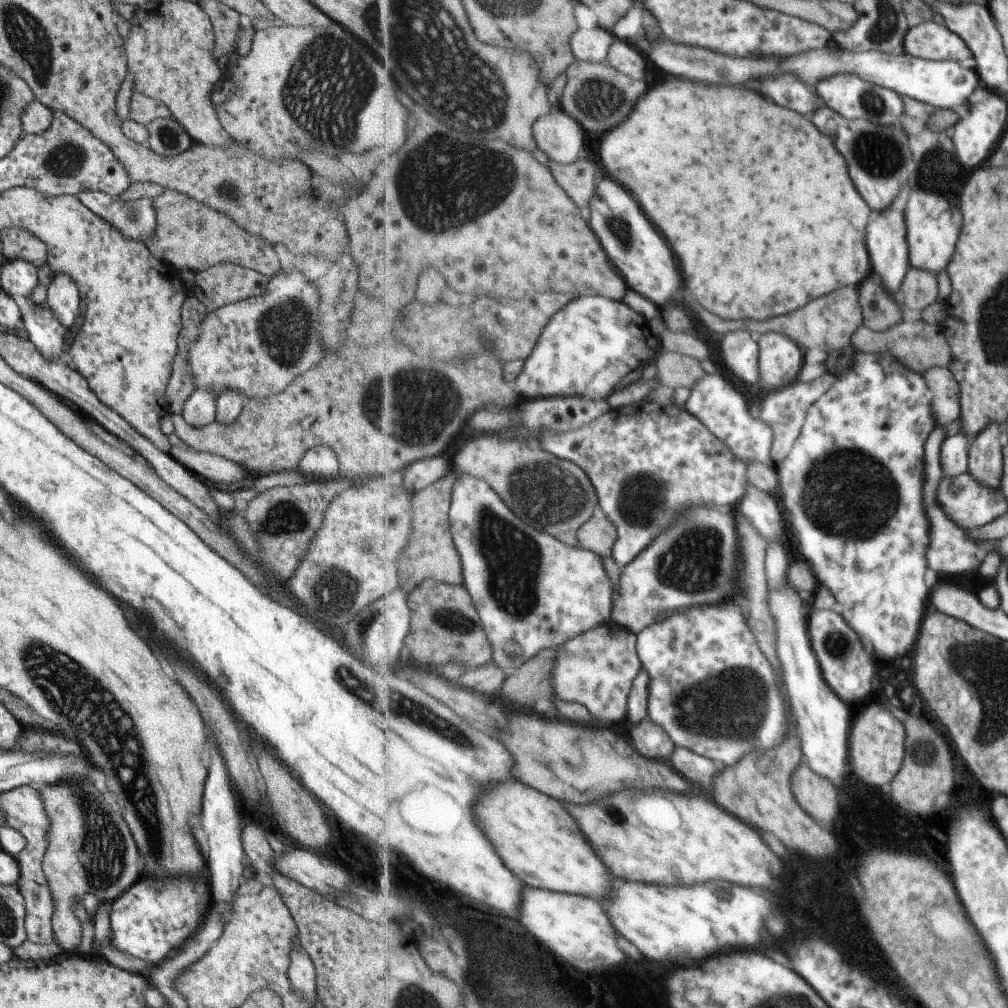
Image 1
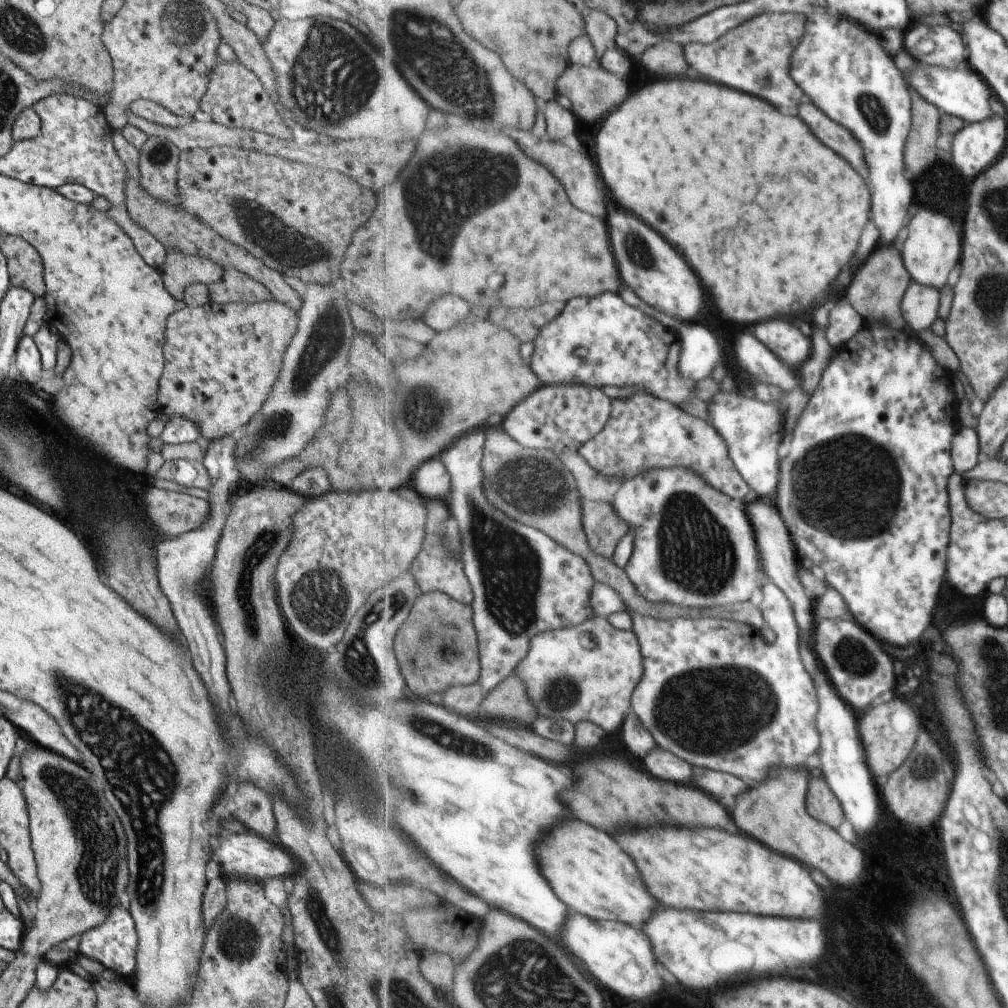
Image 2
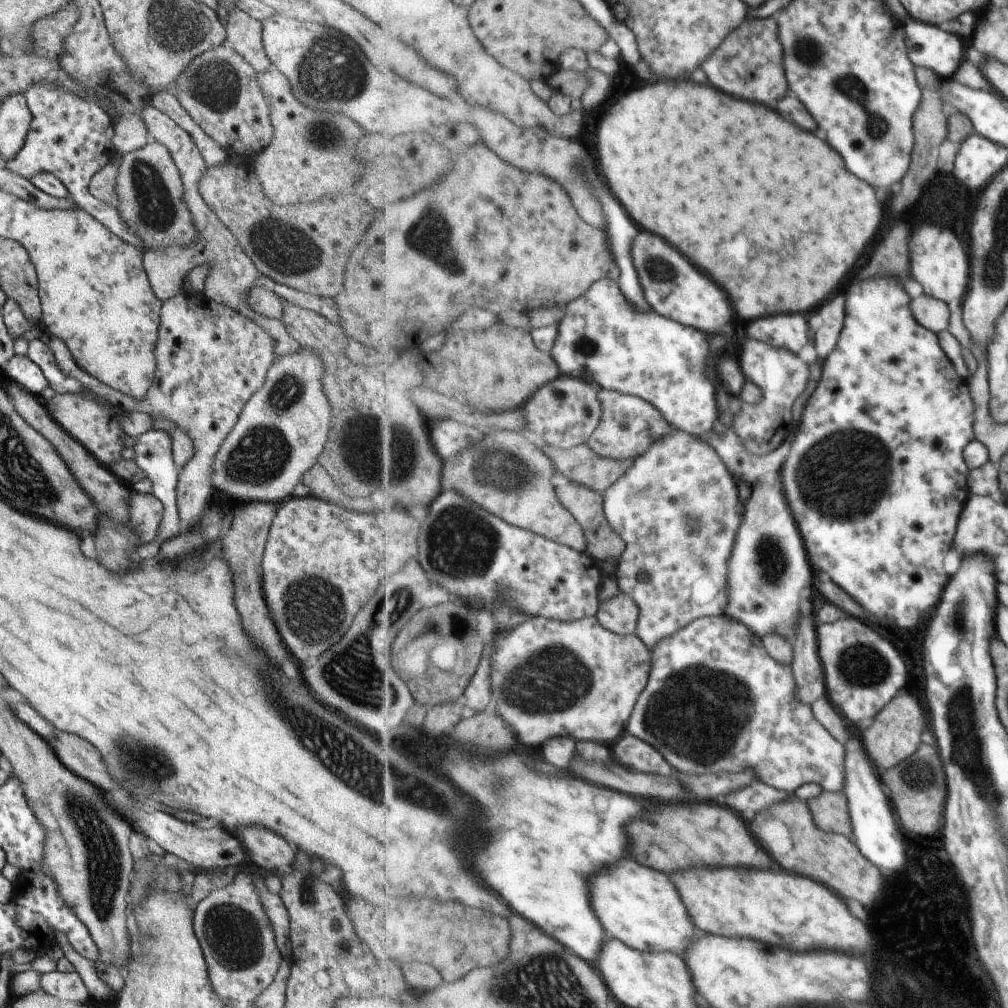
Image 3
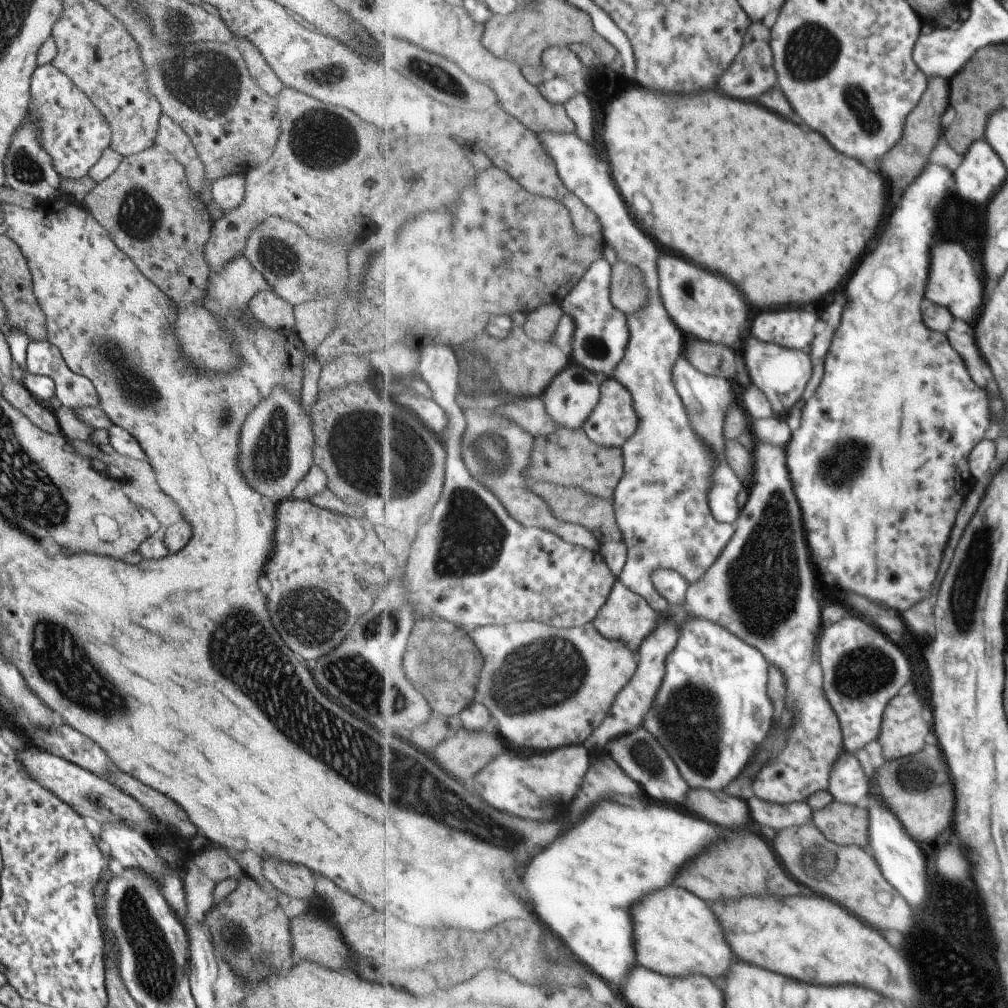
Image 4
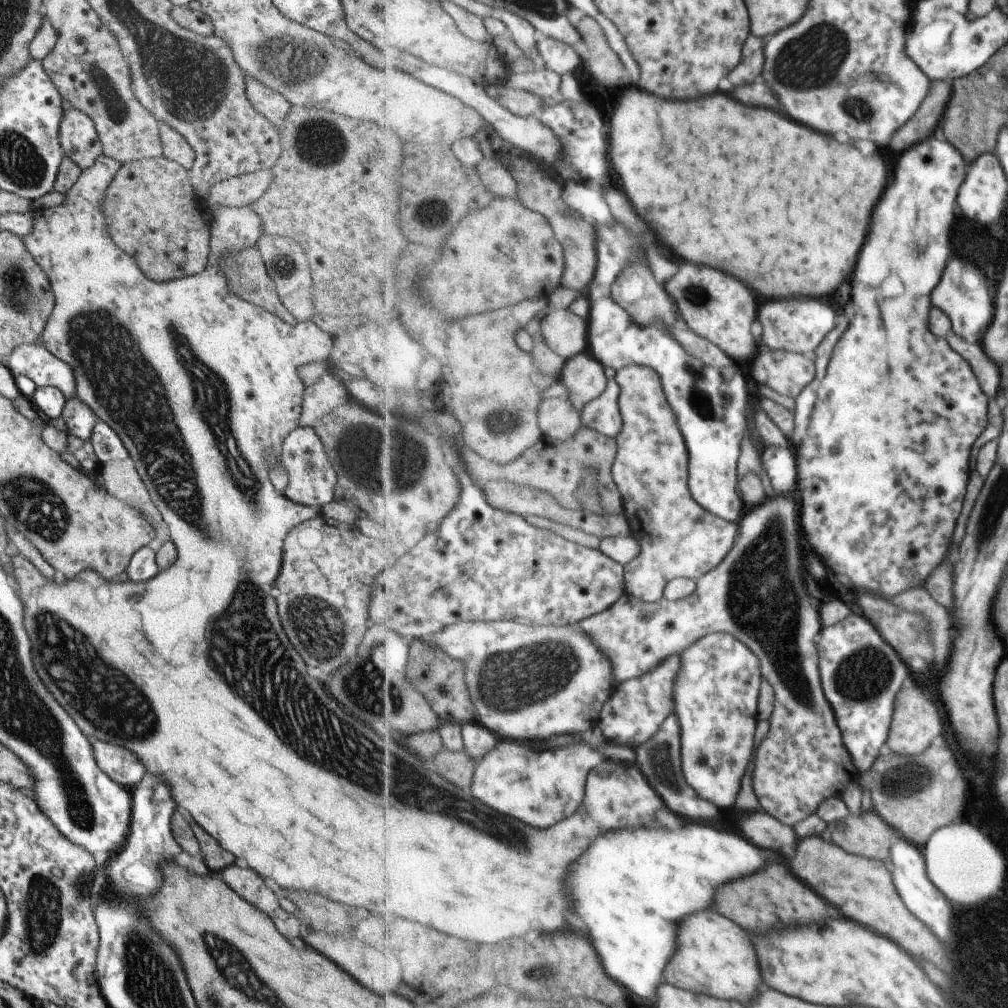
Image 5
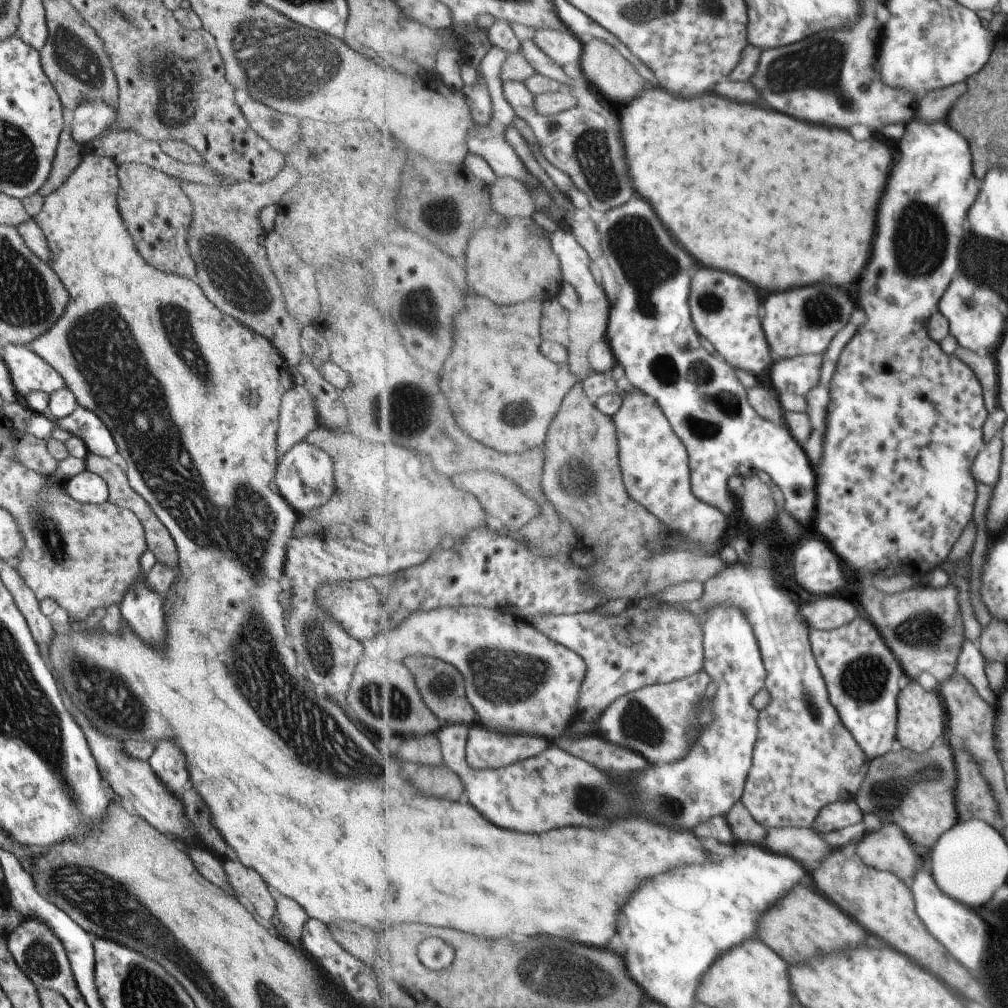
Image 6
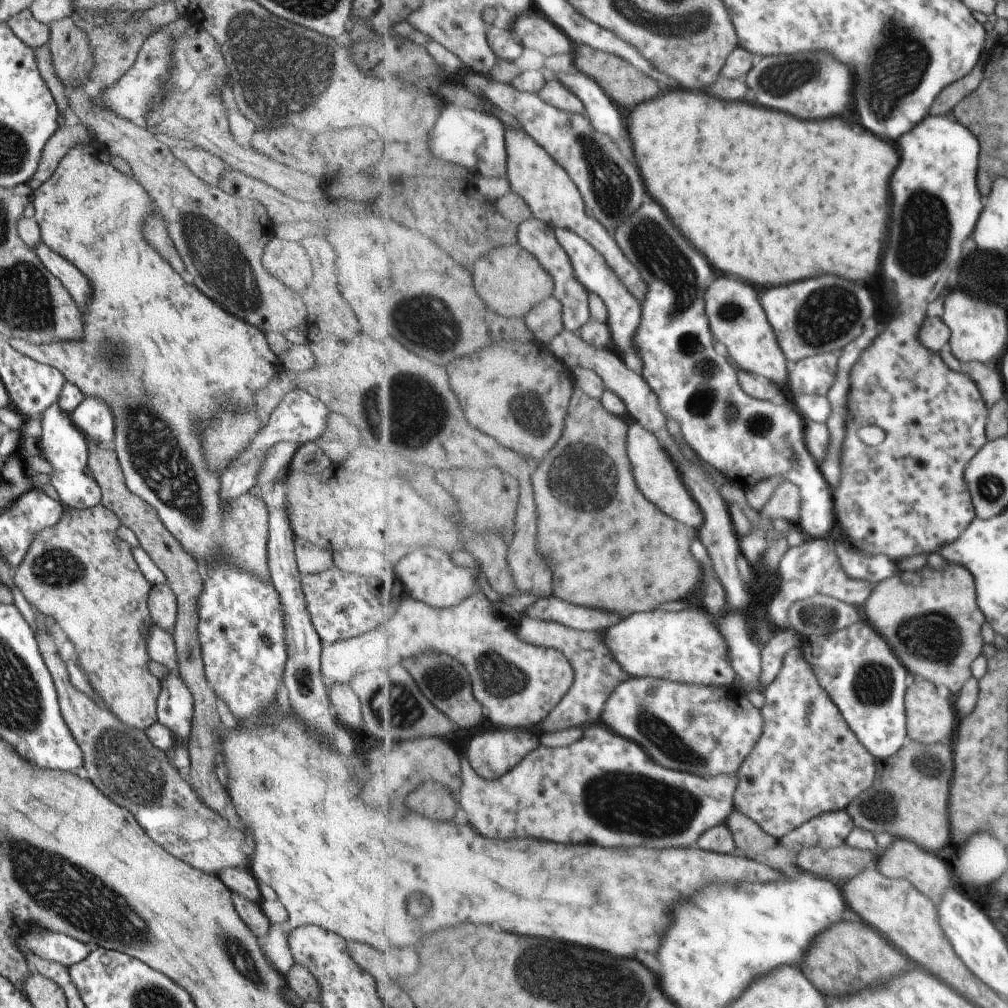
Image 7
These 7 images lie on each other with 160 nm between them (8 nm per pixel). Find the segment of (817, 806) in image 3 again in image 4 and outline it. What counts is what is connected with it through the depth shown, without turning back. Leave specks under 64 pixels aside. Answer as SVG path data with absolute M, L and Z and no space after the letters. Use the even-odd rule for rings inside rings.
M833 801L826 809L814 810L812 820L834 843L857 845L868 850L869 818L864 805L848 805Z

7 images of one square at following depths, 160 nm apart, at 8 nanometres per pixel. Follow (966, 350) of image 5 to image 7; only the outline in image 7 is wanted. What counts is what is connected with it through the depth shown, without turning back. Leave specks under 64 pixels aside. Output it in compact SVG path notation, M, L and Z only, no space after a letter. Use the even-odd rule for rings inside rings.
M950 344L945 345L944 349L939 353L953 370L963 371L978 384L989 410L1005 396L1005 394L1001 394L1001 392L1005 392L1003 378L1001 378L999 372L995 372L995 368L991 370L987 364L979 361L963 362L955 356Z

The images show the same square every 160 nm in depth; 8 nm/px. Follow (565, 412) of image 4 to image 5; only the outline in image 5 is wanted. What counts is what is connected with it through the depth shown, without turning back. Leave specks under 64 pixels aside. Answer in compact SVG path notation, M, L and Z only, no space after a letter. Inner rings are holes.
M587 350L566 362L561 381L570 395L568 399L581 400L585 406L602 396L608 384L605 366Z

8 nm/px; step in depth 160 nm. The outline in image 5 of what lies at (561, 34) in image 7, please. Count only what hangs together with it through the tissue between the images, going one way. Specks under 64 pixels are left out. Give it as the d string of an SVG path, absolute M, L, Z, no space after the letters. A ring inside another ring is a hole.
M546 37L538 44L542 57L541 66L556 74L573 74L576 68L584 64L583 56L565 42Z

